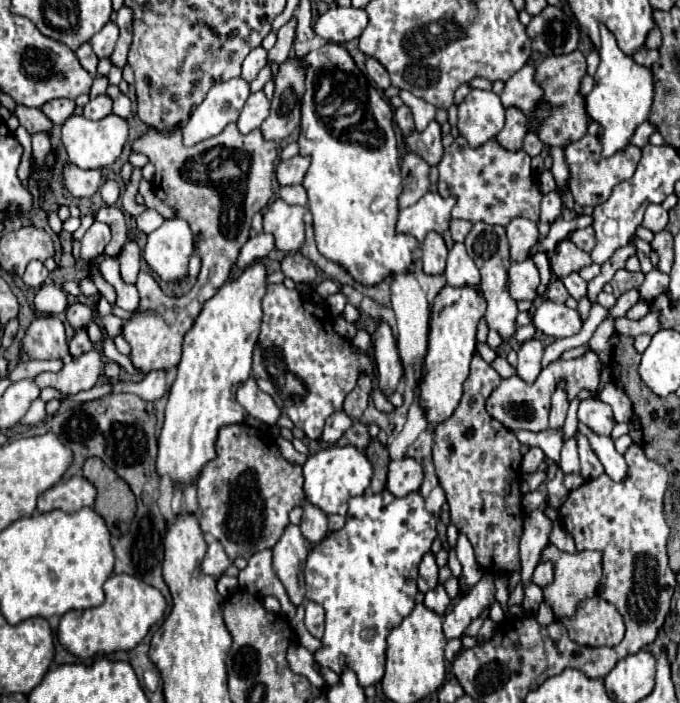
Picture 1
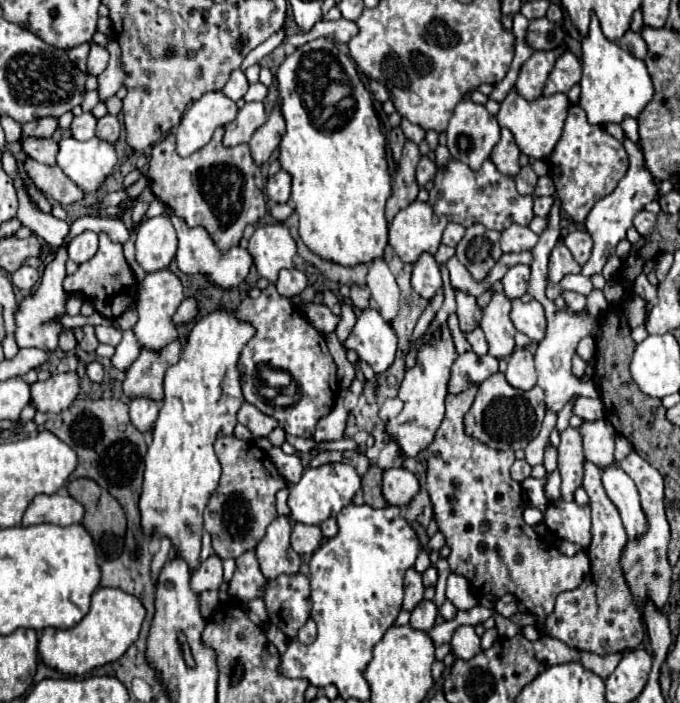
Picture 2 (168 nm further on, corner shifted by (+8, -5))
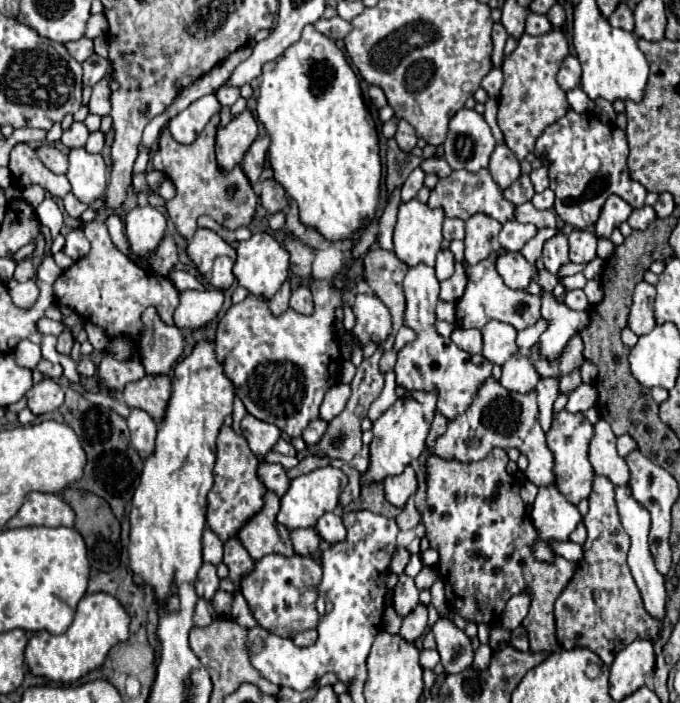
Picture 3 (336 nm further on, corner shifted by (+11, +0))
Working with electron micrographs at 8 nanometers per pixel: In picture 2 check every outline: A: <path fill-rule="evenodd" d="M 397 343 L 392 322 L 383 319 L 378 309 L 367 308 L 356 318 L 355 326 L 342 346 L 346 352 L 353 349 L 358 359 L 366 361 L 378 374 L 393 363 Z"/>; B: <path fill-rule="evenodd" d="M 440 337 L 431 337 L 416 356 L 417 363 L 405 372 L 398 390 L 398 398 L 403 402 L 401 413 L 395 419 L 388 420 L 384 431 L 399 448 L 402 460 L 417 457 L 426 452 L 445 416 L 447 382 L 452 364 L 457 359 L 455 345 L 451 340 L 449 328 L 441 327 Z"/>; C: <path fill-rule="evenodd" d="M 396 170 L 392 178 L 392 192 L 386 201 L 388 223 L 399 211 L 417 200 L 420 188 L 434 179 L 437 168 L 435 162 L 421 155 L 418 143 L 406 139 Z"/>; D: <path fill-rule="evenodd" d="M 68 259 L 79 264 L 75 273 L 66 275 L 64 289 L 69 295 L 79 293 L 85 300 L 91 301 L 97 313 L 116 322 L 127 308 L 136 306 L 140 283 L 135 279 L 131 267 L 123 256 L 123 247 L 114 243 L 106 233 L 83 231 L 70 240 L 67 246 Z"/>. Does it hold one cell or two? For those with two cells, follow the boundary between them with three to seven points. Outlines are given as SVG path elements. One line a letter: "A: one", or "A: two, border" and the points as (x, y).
A: one
B: one
C: two, border (422, 156), (418, 160), (415, 169), (415, 181), (419, 188)
D: two, border (98, 234), (97, 250), (90, 258), (79, 264)

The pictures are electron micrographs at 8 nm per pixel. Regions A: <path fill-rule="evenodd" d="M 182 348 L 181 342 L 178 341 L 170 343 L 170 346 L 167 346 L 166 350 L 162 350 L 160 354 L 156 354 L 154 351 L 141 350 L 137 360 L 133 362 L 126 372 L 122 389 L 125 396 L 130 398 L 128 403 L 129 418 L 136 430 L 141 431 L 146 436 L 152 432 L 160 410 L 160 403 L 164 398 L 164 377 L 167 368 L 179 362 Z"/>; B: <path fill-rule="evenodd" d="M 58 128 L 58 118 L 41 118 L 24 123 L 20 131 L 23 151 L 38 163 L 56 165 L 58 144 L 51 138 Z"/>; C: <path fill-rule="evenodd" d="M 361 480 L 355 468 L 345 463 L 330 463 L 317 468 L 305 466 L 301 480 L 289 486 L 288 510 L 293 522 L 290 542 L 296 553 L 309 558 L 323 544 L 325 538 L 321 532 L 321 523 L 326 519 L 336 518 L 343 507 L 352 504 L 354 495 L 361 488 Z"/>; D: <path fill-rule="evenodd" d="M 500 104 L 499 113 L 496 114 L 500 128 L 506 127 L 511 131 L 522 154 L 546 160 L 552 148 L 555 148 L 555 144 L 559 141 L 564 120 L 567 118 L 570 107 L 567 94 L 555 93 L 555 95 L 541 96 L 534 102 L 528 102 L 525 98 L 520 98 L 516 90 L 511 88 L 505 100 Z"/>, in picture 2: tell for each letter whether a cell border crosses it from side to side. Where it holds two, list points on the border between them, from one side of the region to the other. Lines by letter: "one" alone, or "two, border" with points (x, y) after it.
A: two, border (130, 400), (139, 396), (145, 396), (159, 403)
B: two, border (50, 138), (27, 137), (22, 141)
C: two, border (293, 523), (295, 521), (302, 522), (305, 525), (319, 526)
D: one

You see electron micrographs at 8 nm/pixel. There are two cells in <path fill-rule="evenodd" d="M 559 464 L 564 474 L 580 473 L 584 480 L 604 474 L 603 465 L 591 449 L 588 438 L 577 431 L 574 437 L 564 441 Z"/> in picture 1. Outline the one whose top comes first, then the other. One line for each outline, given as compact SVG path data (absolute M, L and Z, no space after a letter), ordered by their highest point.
M579 431L575 433L574 437L580 458L580 474L584 480L597 478L600 474L604 474L603 465L591 449L588 438Z
M575 437L564 441L560 457L559 464L565 475L580 473L580 458Z

